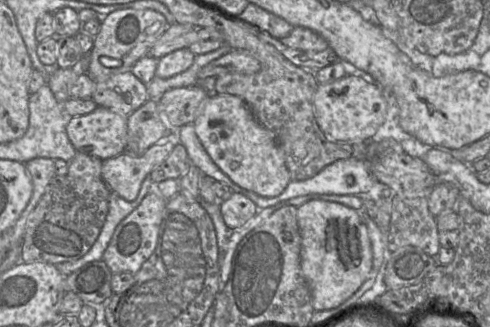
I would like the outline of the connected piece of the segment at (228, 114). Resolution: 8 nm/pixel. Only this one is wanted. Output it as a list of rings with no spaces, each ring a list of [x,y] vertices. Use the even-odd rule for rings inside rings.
[[[209,94],[193,124],[213,162],[243,189],[271,198],[279,196],[291,182],[284,153],[274,133],[258,123],[242,98],[229,94]]]

